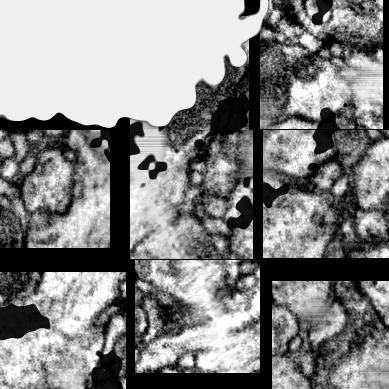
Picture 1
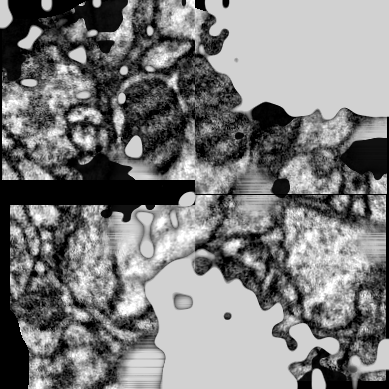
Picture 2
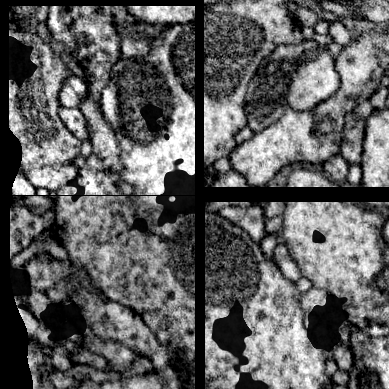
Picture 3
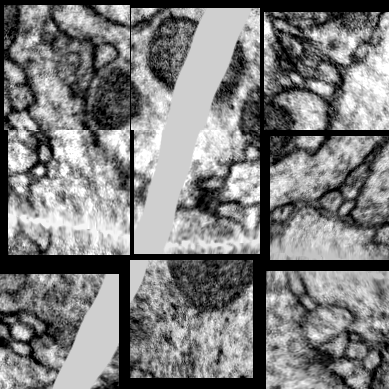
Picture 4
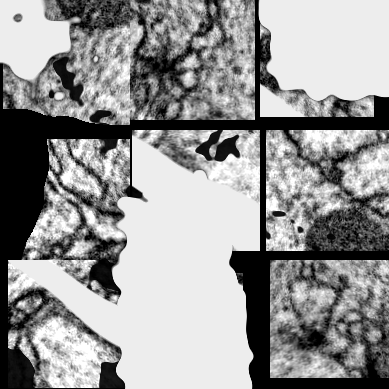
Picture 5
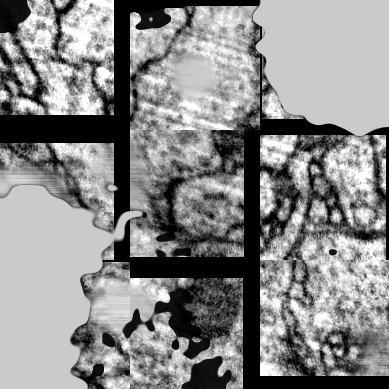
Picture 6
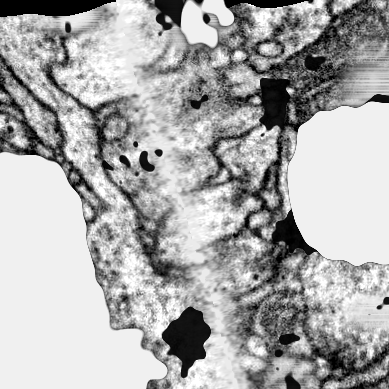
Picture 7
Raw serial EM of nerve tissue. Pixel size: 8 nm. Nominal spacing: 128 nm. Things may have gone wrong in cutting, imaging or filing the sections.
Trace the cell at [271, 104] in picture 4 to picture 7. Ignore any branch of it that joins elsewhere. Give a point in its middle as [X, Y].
[249, 156]

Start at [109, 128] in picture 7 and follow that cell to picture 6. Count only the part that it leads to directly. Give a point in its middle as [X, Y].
[108, 77]

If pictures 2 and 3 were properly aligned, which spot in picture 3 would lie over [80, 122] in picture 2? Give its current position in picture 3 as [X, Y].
[71, 111]

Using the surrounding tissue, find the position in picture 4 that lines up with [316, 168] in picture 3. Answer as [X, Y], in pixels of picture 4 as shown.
[318, 199]

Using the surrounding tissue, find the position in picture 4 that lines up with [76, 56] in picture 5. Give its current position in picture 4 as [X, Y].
[200, 332]

